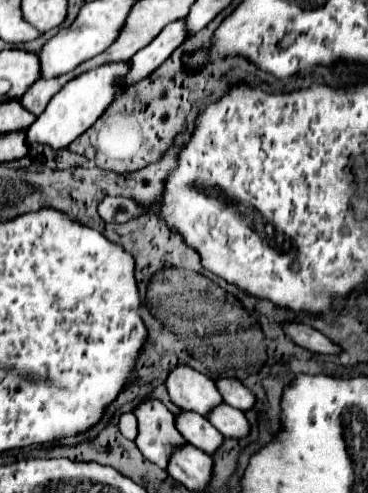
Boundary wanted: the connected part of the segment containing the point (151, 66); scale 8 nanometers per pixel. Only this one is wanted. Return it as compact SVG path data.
M185 17L169 23L145 49L133 55L131 59L133 65L131 65L131 73L127 75L127 83L133 85L143 77L147 77L149 73L153 73L187 37L189 33L187 33Z

